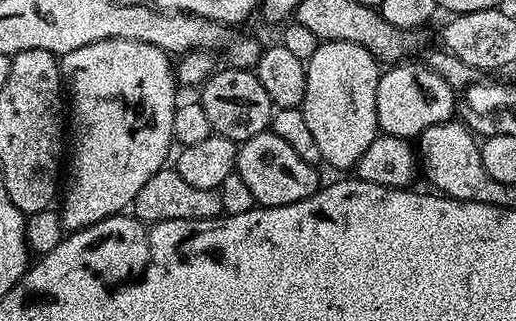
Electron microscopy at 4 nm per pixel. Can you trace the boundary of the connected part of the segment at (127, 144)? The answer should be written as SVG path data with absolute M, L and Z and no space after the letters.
M108 39L107 41L95 41L91 45L83 45L83 49L75 49L71 53L60 56L61 74L67 84L67 99L73 102L73 115L71 111L71 158L67 163L67 186L63 191L63 198L59 203L59 214L61 216L61 226L66 232L72 233L95 225L112 215L122 214L126 209L132 208L135 201L135 193L155 177L155 173L166 166L165 158L169 155L169 146L174 146L175 140L171 121L175 117L175 109L179 102L179 84L175 74L174 64L170 56L155 45L147 45L143 41L127 41L126 39Z

